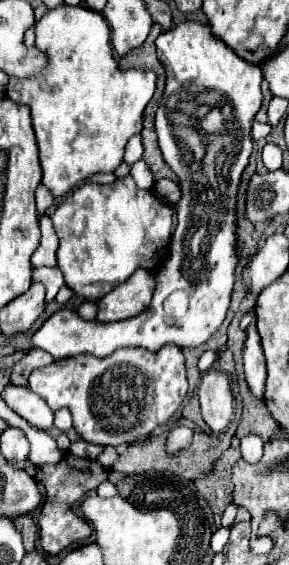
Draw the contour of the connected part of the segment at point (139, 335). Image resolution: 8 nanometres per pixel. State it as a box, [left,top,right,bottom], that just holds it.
[31,21,263,361]

